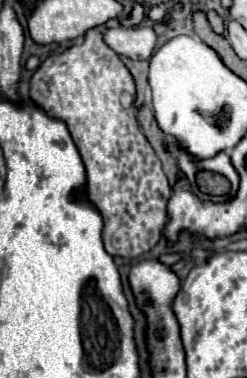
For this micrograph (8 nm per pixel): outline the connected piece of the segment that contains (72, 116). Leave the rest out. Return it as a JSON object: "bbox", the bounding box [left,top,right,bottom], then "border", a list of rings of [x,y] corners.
{"bbox":[29,28,171,258],"border":[[[93,28],[85,34],[81,46],[73,46],[61,54],[49,56],[33,74],[29,86],[29,98],[41,106],[47,114],[63,120],[71,132],[71,138],[83,158],[87,170],[87,188],[85,196],[103,216],[103,244],[111,256],[137,258],[155,248],[163,238],[167,224],[167,200],[171,198],[171,188],[167,176],[161,170],[161,162],[149,146],[147,138],[137,126],[135,118],[135,84],[119,60],[119,56],[103,42],[101,30]]]}

